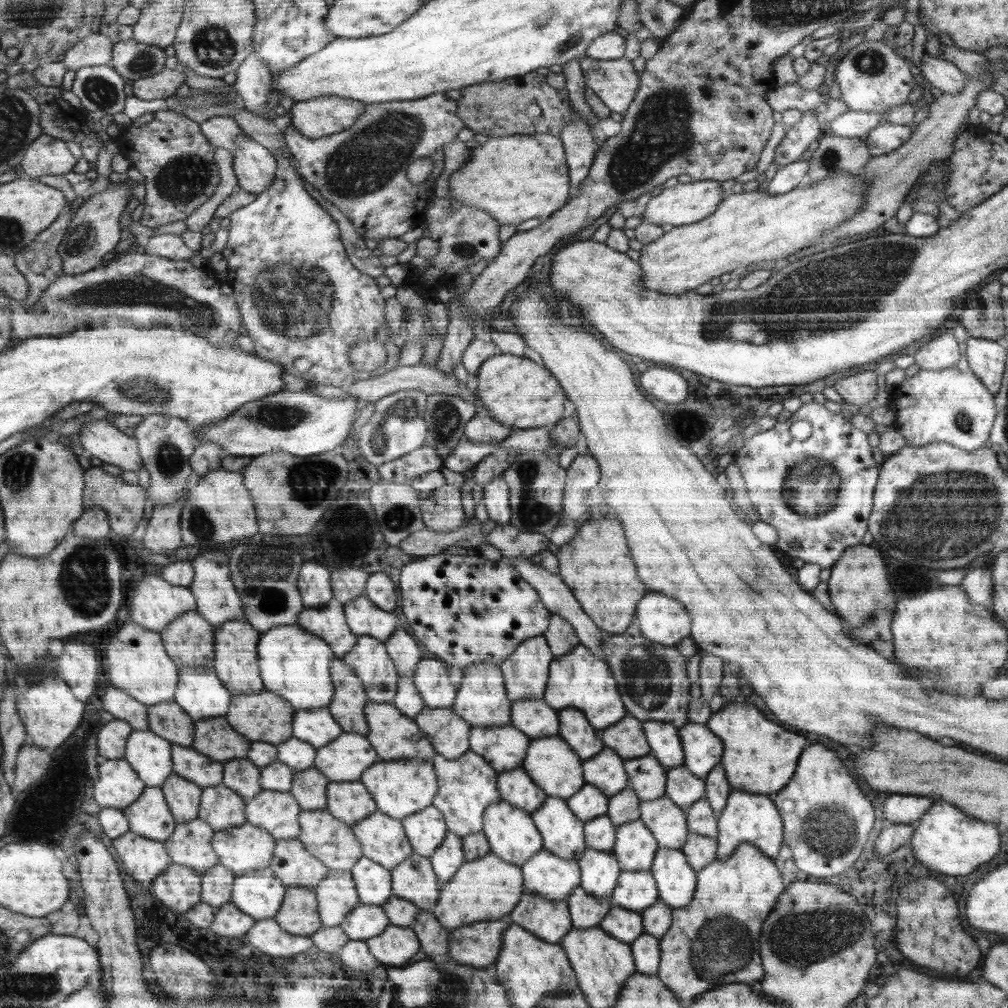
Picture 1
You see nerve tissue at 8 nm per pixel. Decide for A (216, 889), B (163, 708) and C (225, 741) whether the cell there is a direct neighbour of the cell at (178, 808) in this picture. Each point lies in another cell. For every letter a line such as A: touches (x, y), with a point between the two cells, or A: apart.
A: apart
B: apart
C: apart

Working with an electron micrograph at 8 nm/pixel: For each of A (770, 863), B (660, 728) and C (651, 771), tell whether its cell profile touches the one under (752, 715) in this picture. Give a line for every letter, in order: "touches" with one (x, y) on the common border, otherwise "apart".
A: apart
B: apart
C: apart

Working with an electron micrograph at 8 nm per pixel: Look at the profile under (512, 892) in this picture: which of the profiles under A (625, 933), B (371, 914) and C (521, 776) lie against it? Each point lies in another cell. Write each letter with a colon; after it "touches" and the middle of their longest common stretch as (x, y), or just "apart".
A: apart
B: apart
C: apart

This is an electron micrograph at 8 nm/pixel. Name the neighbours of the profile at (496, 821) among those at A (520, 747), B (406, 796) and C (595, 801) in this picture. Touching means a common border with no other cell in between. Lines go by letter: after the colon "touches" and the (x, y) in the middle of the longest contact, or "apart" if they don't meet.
A: apart
B: apart
C: apart

